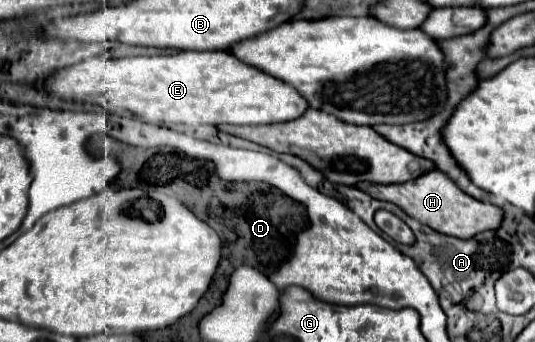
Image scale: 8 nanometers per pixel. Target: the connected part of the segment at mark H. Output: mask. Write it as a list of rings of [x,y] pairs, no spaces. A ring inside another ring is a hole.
[[[441,170],[427,172],[427,176],[421,176],[417,180],[405,182],[405,184],[381,186],[381,184],[365,182],[365,184],[357,184],[357,188],[371,194],[377,200],[387,200],[387,202],[397,204],[405,214],[409,214],[417,222],[421,222],[441,234],[455,236],[455,238],[473,238],[485,230],[497,230],[503,222],[503,210],[499,206],[495,206],[491,202],[481,202],[481,200],[465,194]]]

